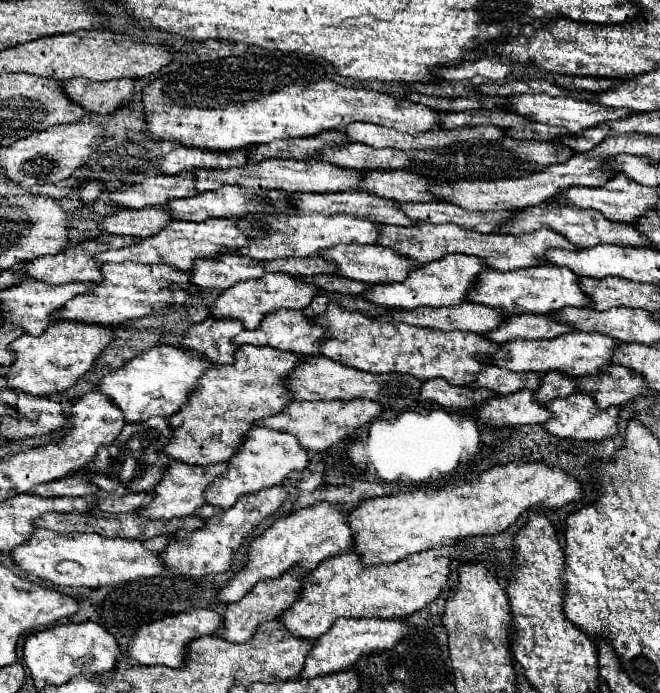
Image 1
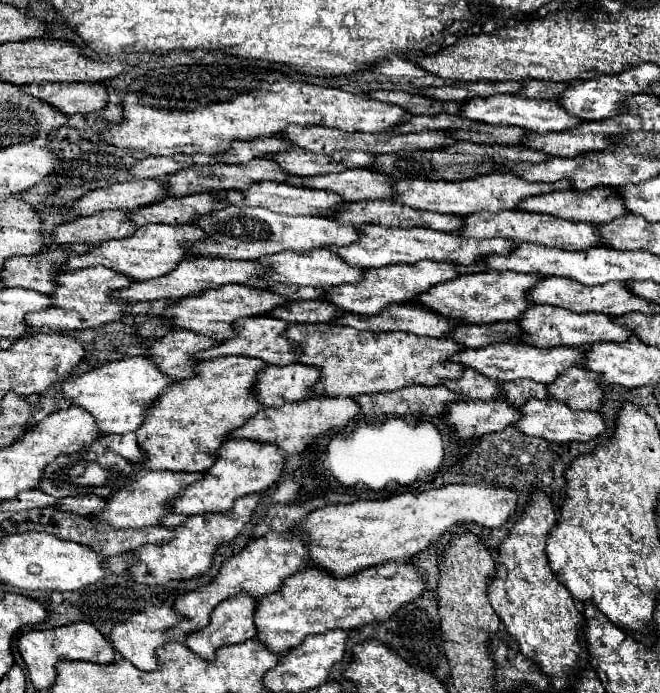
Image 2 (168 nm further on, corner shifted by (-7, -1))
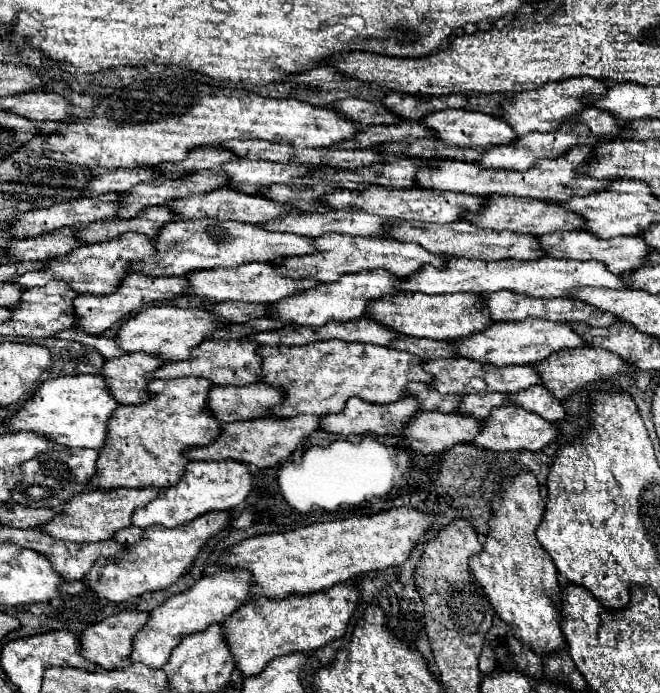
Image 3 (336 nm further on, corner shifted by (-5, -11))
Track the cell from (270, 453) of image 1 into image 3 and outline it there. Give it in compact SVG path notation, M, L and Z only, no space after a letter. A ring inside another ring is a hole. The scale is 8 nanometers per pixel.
M190 461L186 463L182 479L162 491L154 501L146 507L140 507L132 515L132 525L150 527L178 527L182 523L190 523L192 519L208 513L208 511L228 511L240 505L252 491L252 473L244 463L238 461Z

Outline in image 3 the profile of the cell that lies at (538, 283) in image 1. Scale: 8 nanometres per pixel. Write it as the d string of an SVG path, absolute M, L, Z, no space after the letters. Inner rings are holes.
M422 293L384 295L382 299L374 299L372 303L368 303L366 317L374 319L384 327L390 327L400 335L426 337L436 341L468 337L470 333L482 331L490 325L490 319L486 319L486 309L482 307L478 295L422 295Z

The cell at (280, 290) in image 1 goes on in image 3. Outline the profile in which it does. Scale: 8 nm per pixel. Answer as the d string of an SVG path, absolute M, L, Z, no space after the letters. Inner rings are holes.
M154 305L126 319L116 333L116 343L124 353L144 351L160 357L162 361L182 361L190 353L190 347L196 347L216 329L220 329L218 323L214 323L214 319L210 319L202 307L180 309L172 305Z

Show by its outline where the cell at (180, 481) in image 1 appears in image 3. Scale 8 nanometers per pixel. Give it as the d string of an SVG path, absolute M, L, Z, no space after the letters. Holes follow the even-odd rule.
M144 487L144 489L114 489L114 491L86 491L80 495L74 495L68 503L64 503L58 509L58 515L50 519L48 523L42 523L38 529L54 539L64 539L64 541L76 541L76 543L88 543L88 541L102 541L102 539L112 539L112 535L118 529L130 527L132 513L148 505L154 497L158 497L160 489Z

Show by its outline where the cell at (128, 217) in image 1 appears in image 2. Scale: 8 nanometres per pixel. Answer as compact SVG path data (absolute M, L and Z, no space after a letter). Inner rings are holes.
M100 211L90 217L78 217L72 223L56 227L56 243L104 243L110 239L124 239L136 233L136 225L128 211Z

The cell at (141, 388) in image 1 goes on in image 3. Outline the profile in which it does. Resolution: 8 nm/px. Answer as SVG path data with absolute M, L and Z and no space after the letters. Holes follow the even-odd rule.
M74 375L74 377L54 377L46 379L34 395L6 421L8 431L32 431L64 447L100 449L106 441L106 425L114 409L116 399L110 395L104 379L100 375Z

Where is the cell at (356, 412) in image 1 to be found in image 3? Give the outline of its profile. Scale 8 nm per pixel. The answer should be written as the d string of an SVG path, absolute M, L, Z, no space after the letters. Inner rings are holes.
M296 415L294 419L246 419L246 421L234 421L222 425L222 431L216 441L204 447L190 447L186 449L184 457L188 461L240 461L246 465L254 465L258 469L264 467L274 467L278 463L284 463L290 453L296 449L300 441L304 441L314 429L318 429L318 419L316 415Z

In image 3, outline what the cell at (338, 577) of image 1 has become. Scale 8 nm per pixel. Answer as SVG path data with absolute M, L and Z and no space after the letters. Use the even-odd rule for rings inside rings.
M334 585L326 591L308 595L290 595L280 601L258 597L242 605L240 609L234 611L234 615L230 615L222 623L226 645L230 647L236 669L244 677L254 677L274 657L290 653L310 653L330 643L332 639L342 637L358 605L352 603L350 597L360 597L360 591L350 585Z

